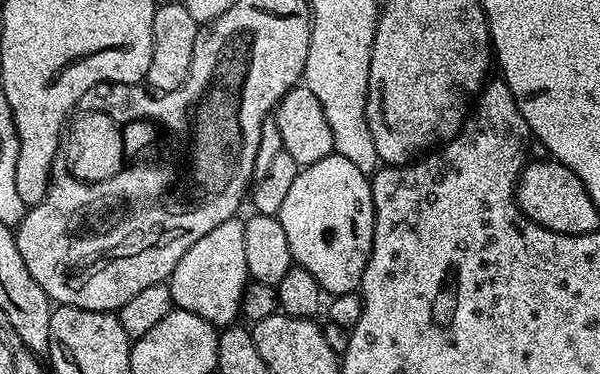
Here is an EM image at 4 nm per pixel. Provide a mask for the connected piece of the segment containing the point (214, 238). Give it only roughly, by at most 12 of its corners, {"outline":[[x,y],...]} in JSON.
{"outline":[[245,220],[215,226],[167,281],[180,311],[218,330],[250,281]]}

